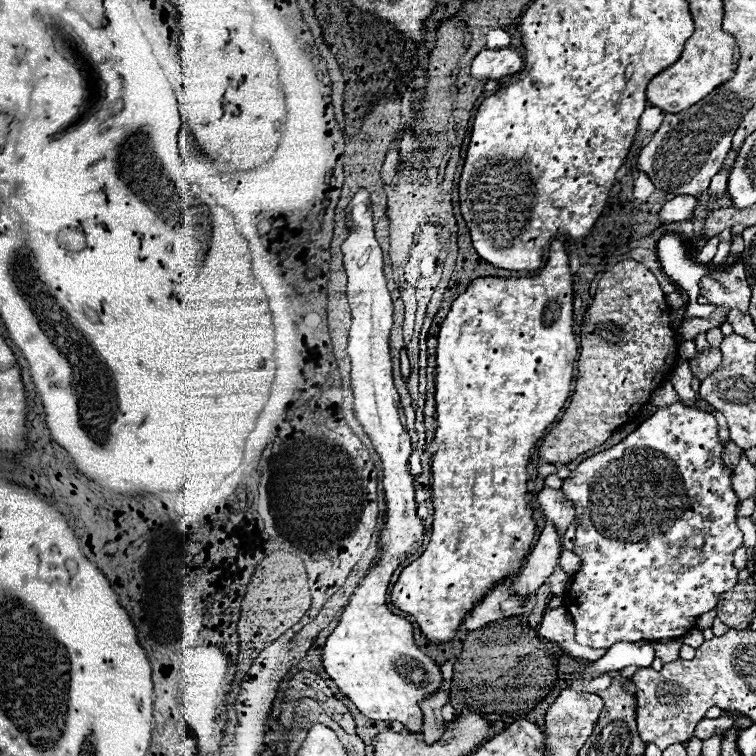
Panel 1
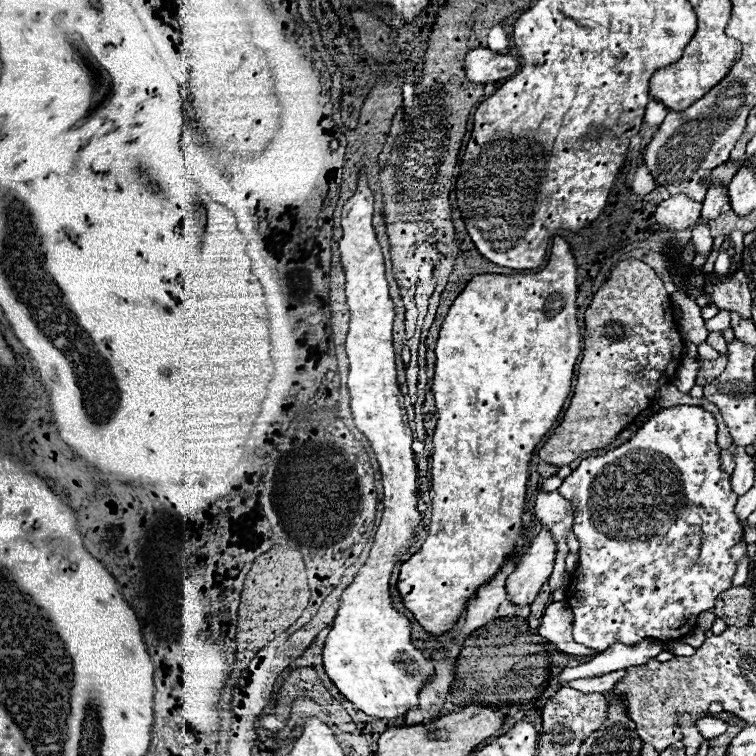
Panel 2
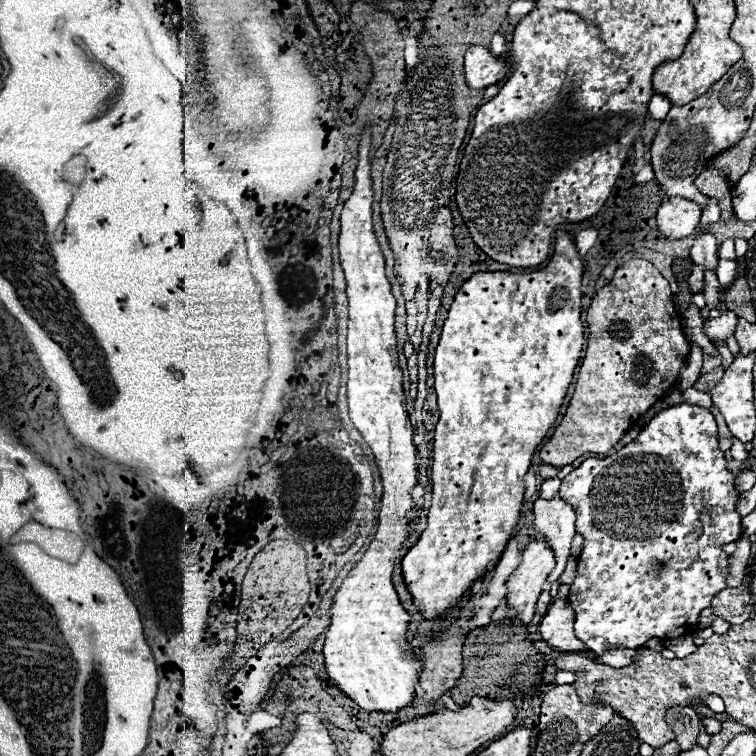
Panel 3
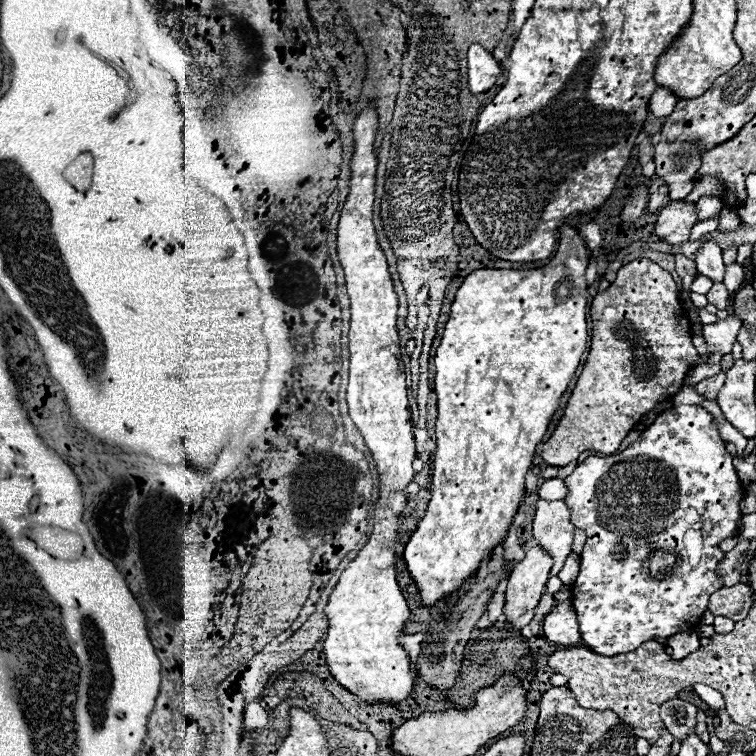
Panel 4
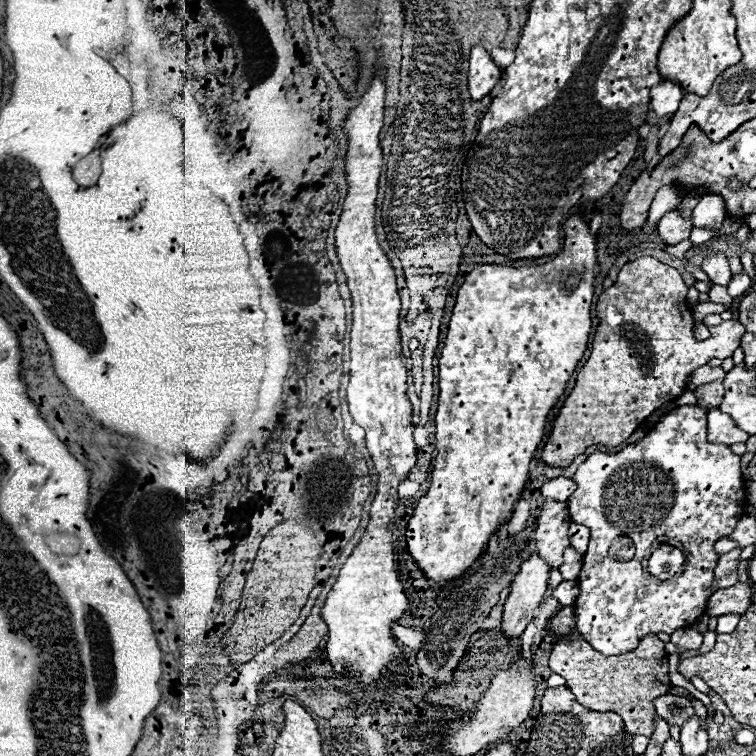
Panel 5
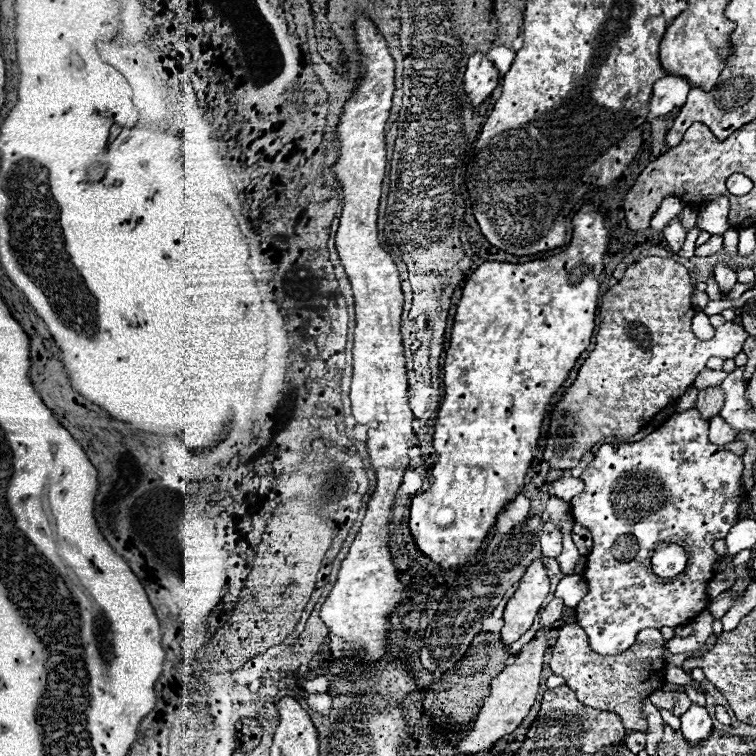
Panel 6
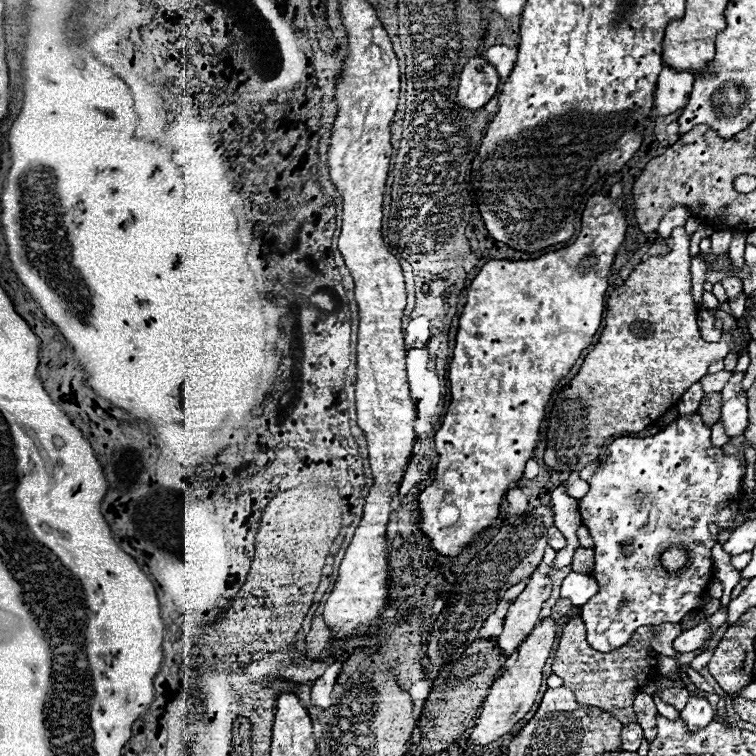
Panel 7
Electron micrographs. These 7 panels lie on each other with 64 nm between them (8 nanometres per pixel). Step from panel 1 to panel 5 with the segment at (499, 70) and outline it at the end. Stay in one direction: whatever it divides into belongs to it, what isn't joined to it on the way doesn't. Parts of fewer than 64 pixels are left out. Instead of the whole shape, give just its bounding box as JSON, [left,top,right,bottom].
[468,46,502,100]

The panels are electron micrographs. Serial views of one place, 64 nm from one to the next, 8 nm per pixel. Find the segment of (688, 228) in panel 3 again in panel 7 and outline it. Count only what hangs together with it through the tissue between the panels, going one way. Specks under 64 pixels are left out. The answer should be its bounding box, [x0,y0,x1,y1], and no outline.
[544,228,747,472]

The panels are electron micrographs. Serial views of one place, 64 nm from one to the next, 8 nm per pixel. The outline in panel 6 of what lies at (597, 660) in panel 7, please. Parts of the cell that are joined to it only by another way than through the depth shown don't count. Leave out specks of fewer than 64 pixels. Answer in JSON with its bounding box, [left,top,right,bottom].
[550,622,666,732]

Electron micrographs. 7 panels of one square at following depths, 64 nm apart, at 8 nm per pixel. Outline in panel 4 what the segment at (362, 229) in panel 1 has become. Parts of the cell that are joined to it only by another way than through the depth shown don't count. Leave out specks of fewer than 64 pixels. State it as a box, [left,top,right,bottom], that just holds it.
[324,106,414,704]

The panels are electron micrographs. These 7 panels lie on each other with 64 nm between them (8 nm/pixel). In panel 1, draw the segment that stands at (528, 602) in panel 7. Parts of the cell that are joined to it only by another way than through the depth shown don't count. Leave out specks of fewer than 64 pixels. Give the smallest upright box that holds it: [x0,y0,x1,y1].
[508,524,562,598]

